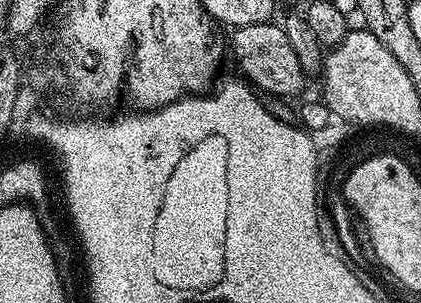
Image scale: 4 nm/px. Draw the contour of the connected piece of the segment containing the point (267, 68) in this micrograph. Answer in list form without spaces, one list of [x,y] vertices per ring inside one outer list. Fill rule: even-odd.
[[[269,22],[258,25],[248,25],[243,28],[233,29],[230,44],[228,40],[228,52],[234,55],[234,64],[242,71],[242,76],[253,86],[259,93],[267,92],[270,98],[291,98],[290,96],[298,96],[302,92],[302,87],[308,83],[306,71],[300,66],[300,58],[296,58],[295,52],[292,50],[292,42],[288,42],[288,34],[282,28],[281,23]]]

